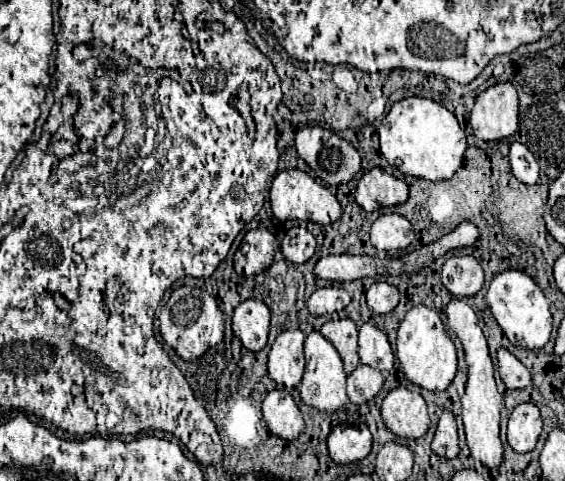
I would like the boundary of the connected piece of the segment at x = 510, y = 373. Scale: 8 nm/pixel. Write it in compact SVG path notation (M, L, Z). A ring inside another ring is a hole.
M507 349L497 351L497 367L499 367L499 375L503 383L507 385L507 389L523 389L531 383L531 375L527 367Z

